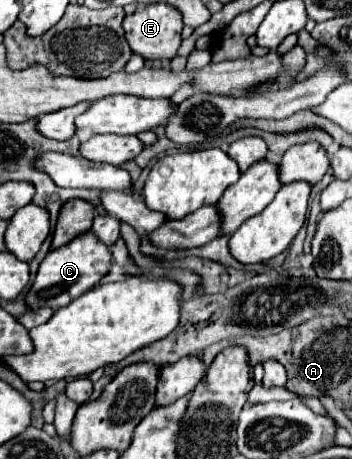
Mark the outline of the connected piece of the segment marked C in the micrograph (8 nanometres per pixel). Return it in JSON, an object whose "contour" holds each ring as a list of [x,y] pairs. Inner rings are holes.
{"contour":[[[88,230],[80,236],[76,236],[72,242],[68,242],[62,248],[52,250],[40,264],[38,270],[38,278],[34,280],[30,292],[26,294],[26,304],[36,310],[42,306],[48,306],[52,310],[66,306],[68,302],[72,302],[74,298],[78,298],[80,294],[88,292],[90,288],[94,288],[112,268],[112,252],[110,248],[98,240],[98,236]]]}

